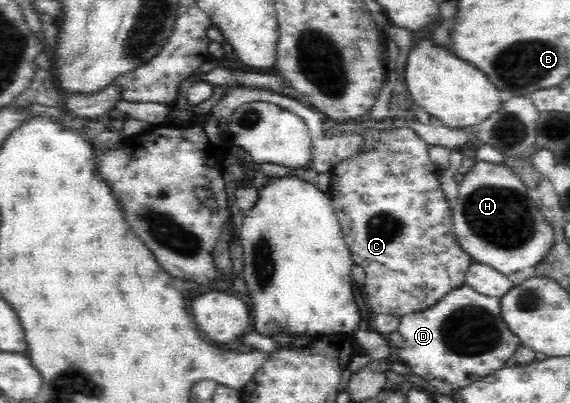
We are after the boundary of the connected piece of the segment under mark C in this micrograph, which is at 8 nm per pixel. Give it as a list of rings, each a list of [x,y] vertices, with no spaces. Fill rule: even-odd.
[[[364,128],[364,149],[337,163],[332,170],[328,194],[340,222],[342,237],[353,262],[366,273],[364,289],[372,311],[378,315],[404,316],[432,308],[444,295],[465,285],[468,269],[474,262],[458,244],[454,234],[448,198],[440,184],[441,168],[430,160],[430,144],[413,129]]]

